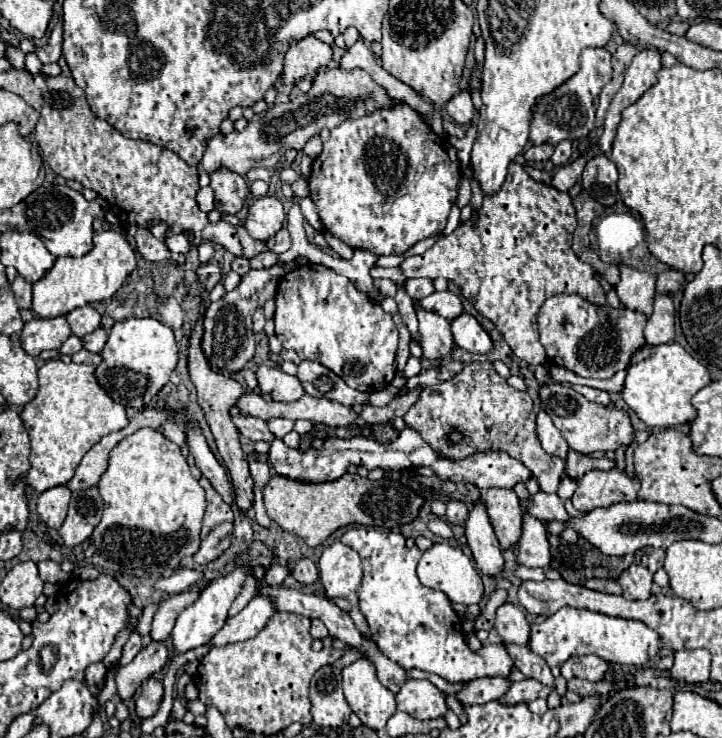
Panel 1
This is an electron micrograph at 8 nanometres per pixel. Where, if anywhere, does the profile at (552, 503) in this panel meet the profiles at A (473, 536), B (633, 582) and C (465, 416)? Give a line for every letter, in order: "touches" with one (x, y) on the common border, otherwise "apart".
A: apart
B: apart
C: touches (547, 492)

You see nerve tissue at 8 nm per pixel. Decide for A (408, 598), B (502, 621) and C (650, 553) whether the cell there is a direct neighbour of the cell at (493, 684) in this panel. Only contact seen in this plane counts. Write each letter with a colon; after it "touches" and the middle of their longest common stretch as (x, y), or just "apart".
A: touches (489, 675)
B: apart
C: apart

